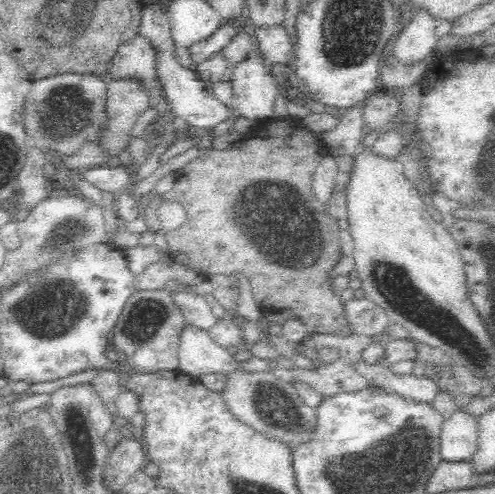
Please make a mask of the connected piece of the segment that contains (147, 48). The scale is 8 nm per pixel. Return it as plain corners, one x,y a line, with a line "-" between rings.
138,34
120,46
120,50
117,50
117,55
112,58
110,63
109,73
112,80
130,79
136,81
148,93
148,98
146,98
147,109
156,110
156,118
160,117
160,120
170,124
170,122
174,122
178,118
178,115
176,115
174,107
167,99
166,91
163,89
163,82
159,80
157,73
159,50
160,48
155,47
153,40
149,36

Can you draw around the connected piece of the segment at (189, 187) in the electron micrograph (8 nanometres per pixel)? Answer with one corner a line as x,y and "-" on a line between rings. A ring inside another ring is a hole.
276,119
274,122
268,122
268,124
260,124
258,128
254,128
254,136
256,138
246,138
246,141
239,141
234,145
234,148
228,148
228,150
209,150
204,149
196,158
190,163
180,168
176,174
174,186
158,195
157,199
150,200
145,210
145,224
148,231
154,234
164,234
164,241
168,245
169,256
173,260
173,263
182,269
190,269
202,278
211,277
214,275
222,276
234,276
235,274
244,274
250,281
252,295
260,310
264,315
284,314
284,310
292,310
295,318
306,327
307,336
311,334
334,334
340,336
360,335
359,332
355,332
357,328
351,326
350,321
346,316
345,302
342,302
340,297
340,291
332,286
332,276
330,276
330,270
336,266
336,262
342,258
342,252
340,252
340,238
336,238
336,234
340,234
340,226
336,226
336,218
332,218
332,214
328,214
328,202
316,202
316,198
312,198
312,170
316,170
320,166
324,149
320,141
316,141
313,138
306,137
301,132
296,133
293,126
290,125
286,119
-
159,201
172,201
180,202
186,209
186,220
184,224
172,230
172,232
163,232
158,224
155,209

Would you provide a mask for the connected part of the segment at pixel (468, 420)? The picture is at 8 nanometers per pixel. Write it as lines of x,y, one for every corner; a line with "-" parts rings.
455,412
446,418
439,438
440,456
448,462
467,461
476,448
474,416

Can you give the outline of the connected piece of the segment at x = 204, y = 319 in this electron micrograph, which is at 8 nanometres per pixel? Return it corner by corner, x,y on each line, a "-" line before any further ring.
192,292
174,293
172,295
176,304
182,309
185,321
190,327
196,327
198,330
208,333
216,324
217,319
214,317
214,312
208,307
203,296

